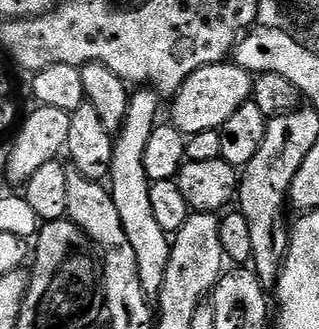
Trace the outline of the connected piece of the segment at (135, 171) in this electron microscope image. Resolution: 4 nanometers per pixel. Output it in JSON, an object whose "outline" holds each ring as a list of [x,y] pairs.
{"outline":[[[136,89],[131,92],[126,117],[122,121],[119,131],[115,132],[114,138],[114,161],[112,162],[112,174],[110,176],[110,190],[114,206],[118,208],[118,218],[122,220],[122,229],[126,229],[126,237],[130,246],[134,249],[134,258],[138,261],[138,281],[142,281],[142,289],[149,297],[159,296],[162,289],[162,281],[166,281],[166,265],[170,265],[170,253],[172,244],[170,236],[158,226],[158,220],[154,218],[154,208],[150,205],[150,189],[152,183],[146,173],[146,144],[150,142],[150,133],[158,125],[156,119],[160,115],[161,96],[151,89]]]}

